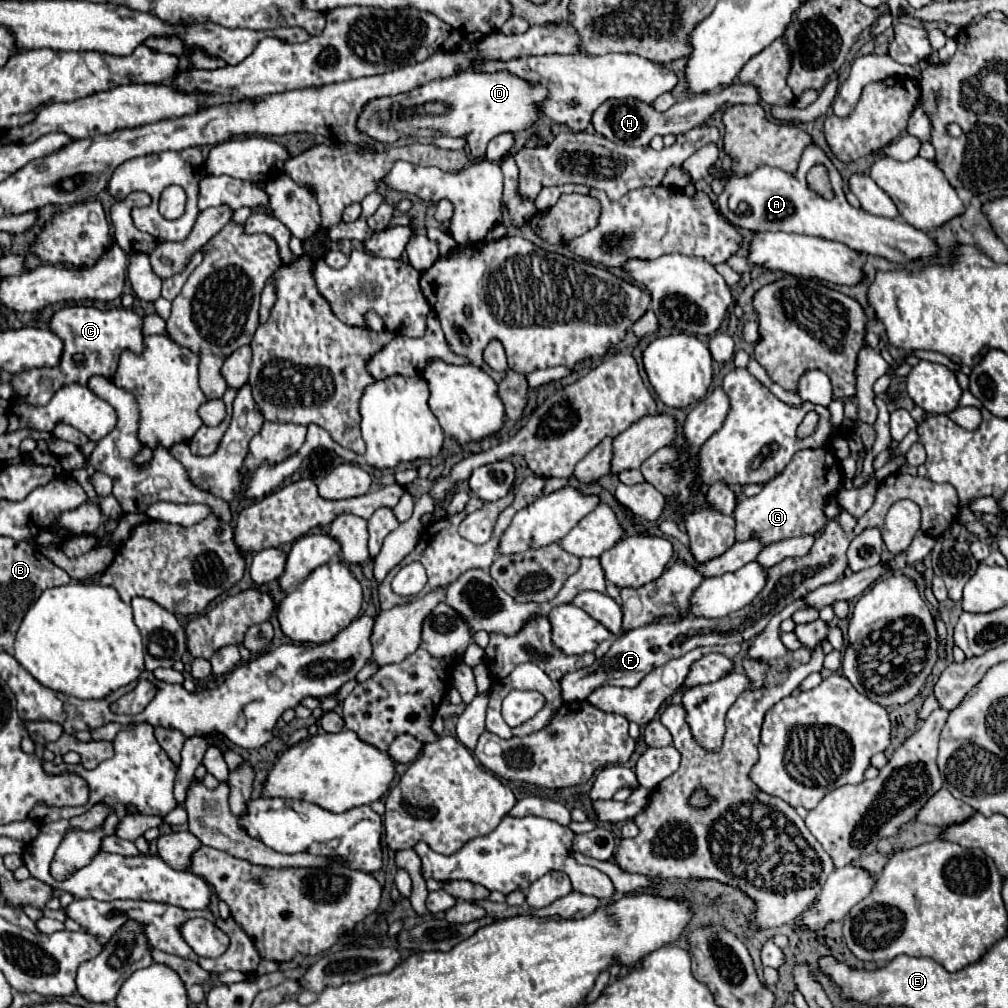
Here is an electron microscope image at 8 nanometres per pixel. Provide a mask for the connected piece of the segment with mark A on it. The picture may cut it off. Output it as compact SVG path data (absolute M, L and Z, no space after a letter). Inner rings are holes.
M815 144L805 148L799 170L793 174L783 172L779 168L771 168L771 166L761 166L745 178L737 178L729 172L729 182L723 194L717 198L717 206L721 214L733 226L753 230L753 232L781 232L783 230L783 232L819 236L825 240L843 242L857 252L871 254L871 256L883 256L899 264L909 264L913 260L931 260L939 256L939 244L927 232L921 232L919 228L905 224L905 220L881 218L861 208L853 208L843 194L843 180L837 168L827 158L827 154ZM817 164L823 164L829 172L831 188L835 194L833 200L825 200L821 194L811 190L807 184L807 172ZM729 200L731 202L739 200L739 204L747 206L747 212L733 212L733 208L729 206Z

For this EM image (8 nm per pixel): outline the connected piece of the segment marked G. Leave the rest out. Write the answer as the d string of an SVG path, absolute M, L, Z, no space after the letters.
M799 450L781 476L767 482L757 496L737 502L733 512L737 540L741 542L757 536L767 546L801 534L819 534L827 522L823 514L825 494L835 494L841 482L843 476L839 472L839 460L829 450Z

